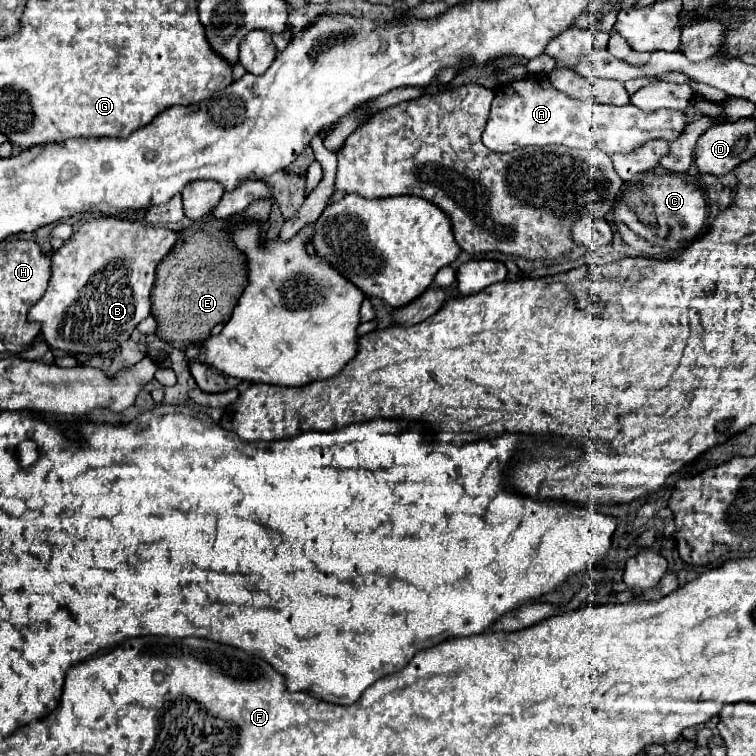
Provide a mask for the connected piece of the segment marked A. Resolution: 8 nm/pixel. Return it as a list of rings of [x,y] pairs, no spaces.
[[[526,76],[496,90],[490,120],[482,134],[482,142],[492,152],[514,152],[524,146],[548,146],[562,144],[568,148],[602,150],[608,156],[616,152],[632,152],[646,140],[662,138],[666,142],[676,140],[688,124],[684,112],[656,110],[644,112],[636,106],[604,106],[576,102],[574,98],[560,94],[546,76]]]

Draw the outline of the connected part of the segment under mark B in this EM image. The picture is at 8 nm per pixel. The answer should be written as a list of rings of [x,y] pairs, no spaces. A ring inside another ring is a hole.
[[[100,216],[84,222],[64,246],[52,254],[52,278],[44,296],[28,310],[28,320],[42,324],[42,336],[48,346],[70,354],[104,354],[116,350],[130,338],[140,320],[150,316],[150,290],[154,284],[154,270],[170,252],[178,234],[166,228],[144,226],[138,222]]]

